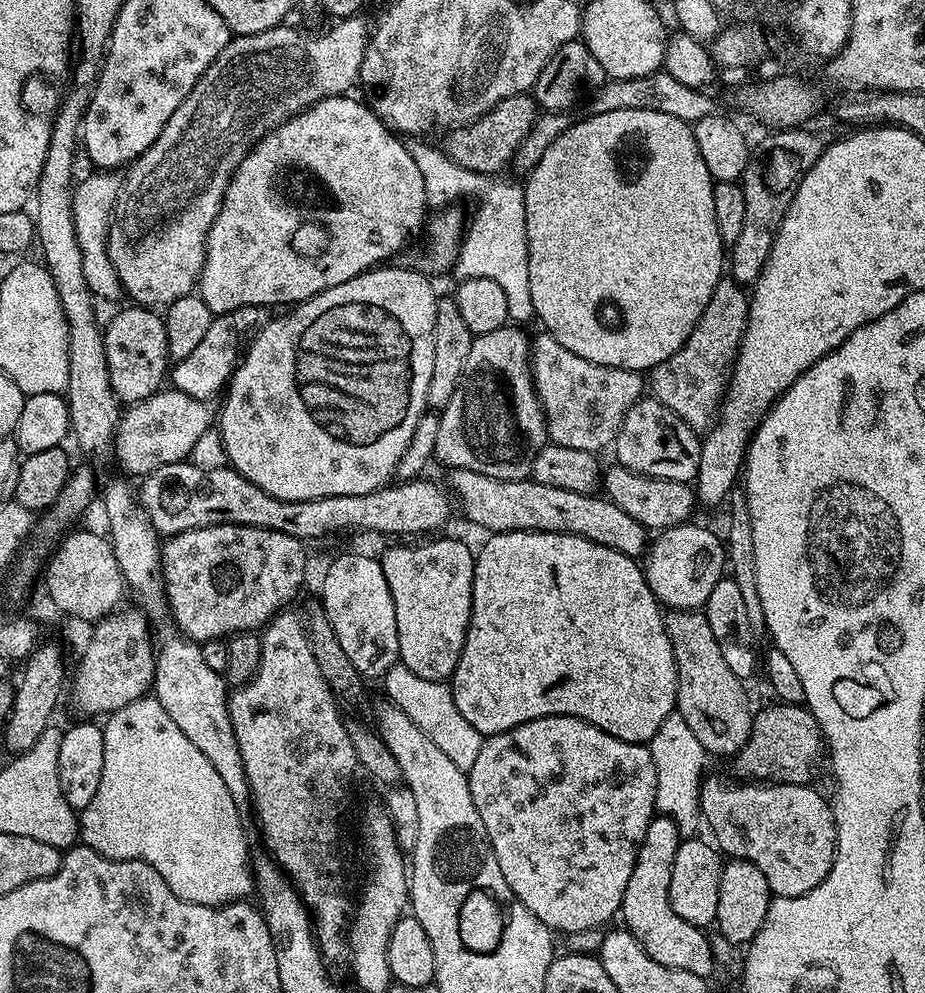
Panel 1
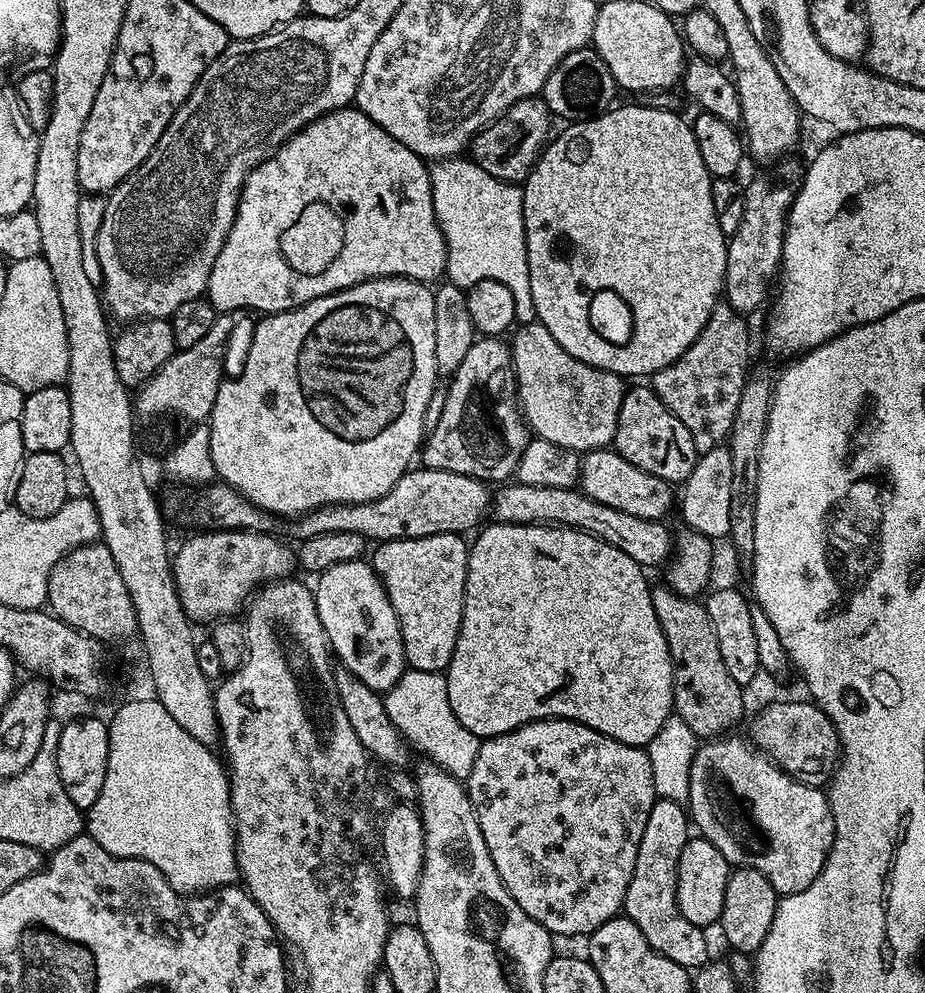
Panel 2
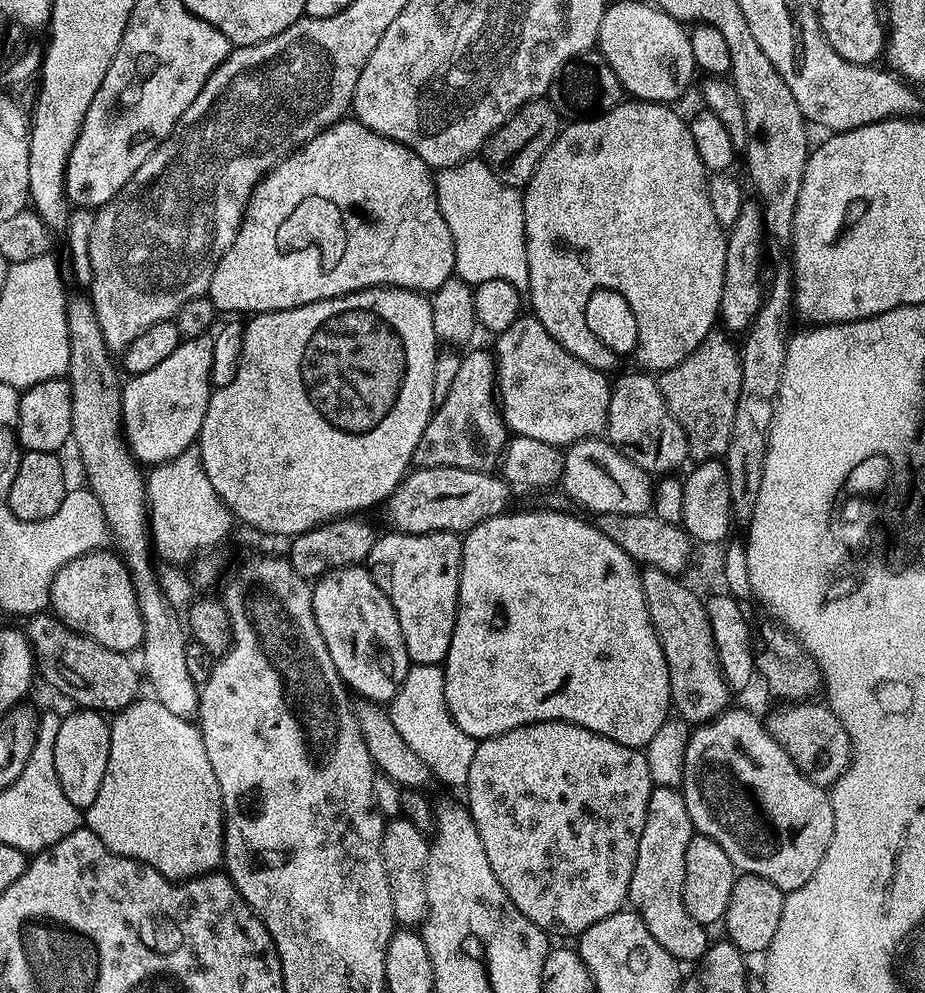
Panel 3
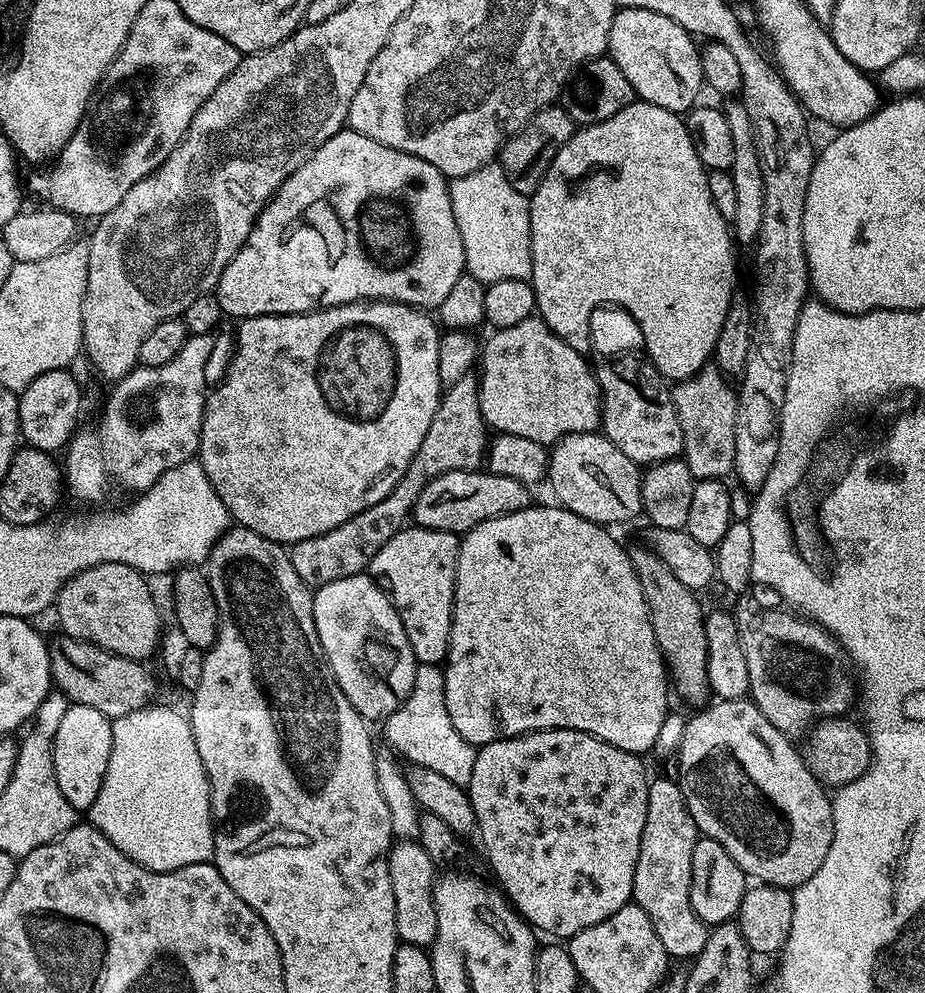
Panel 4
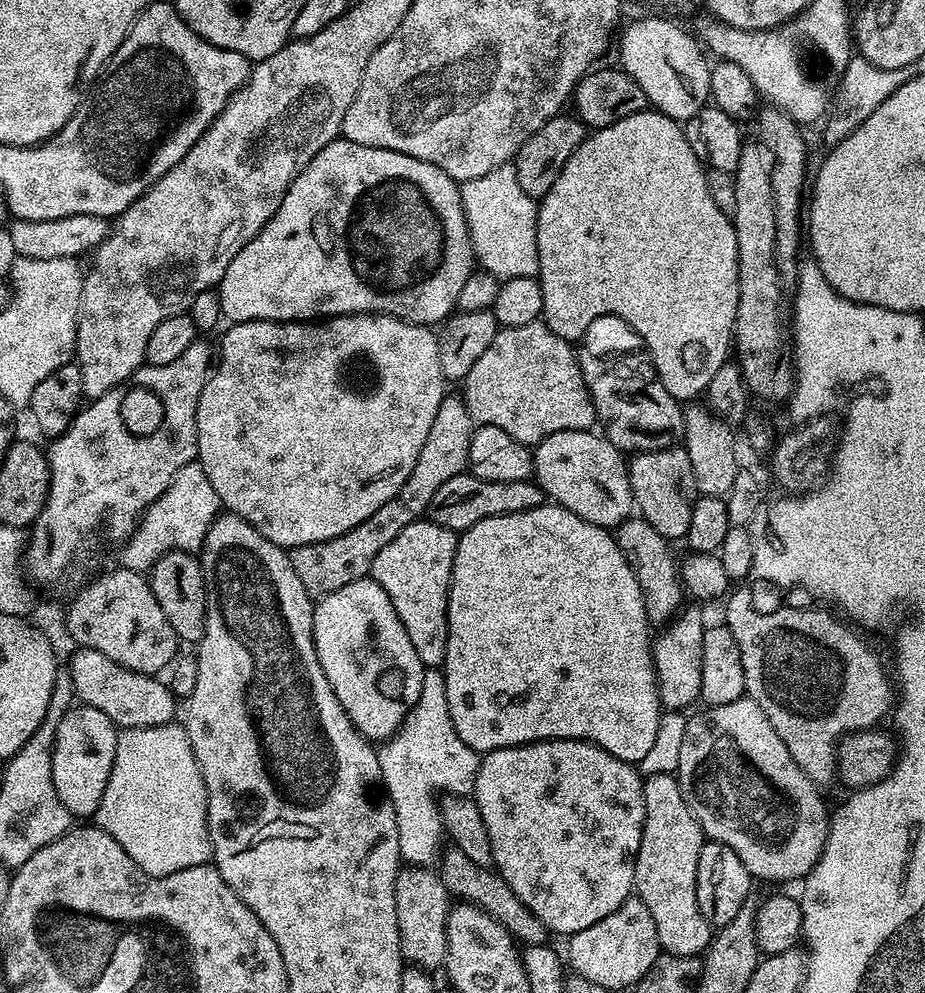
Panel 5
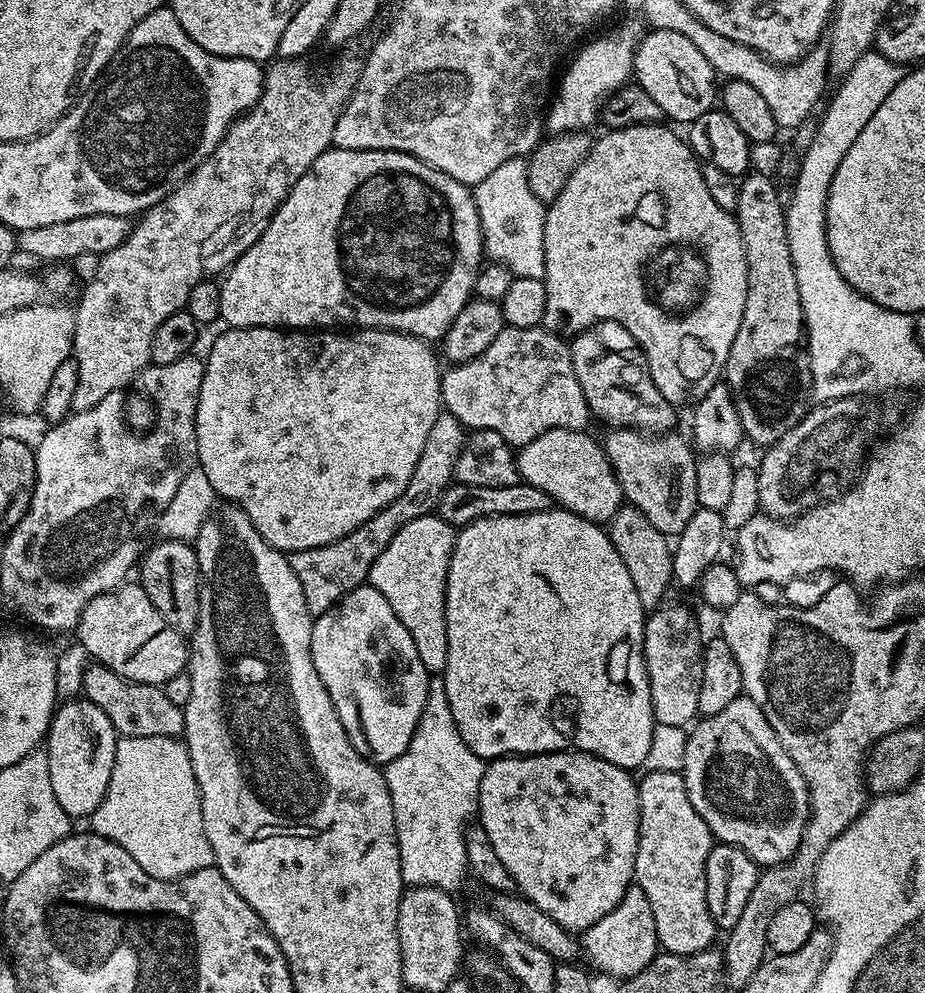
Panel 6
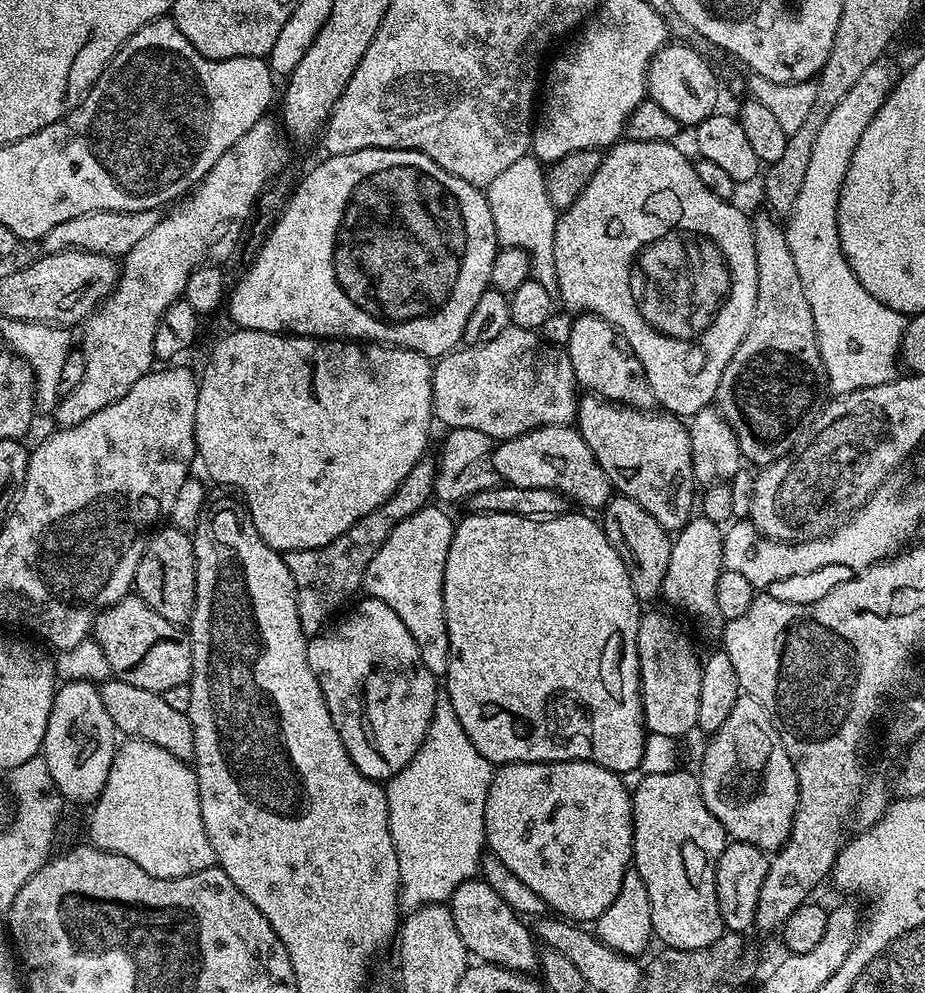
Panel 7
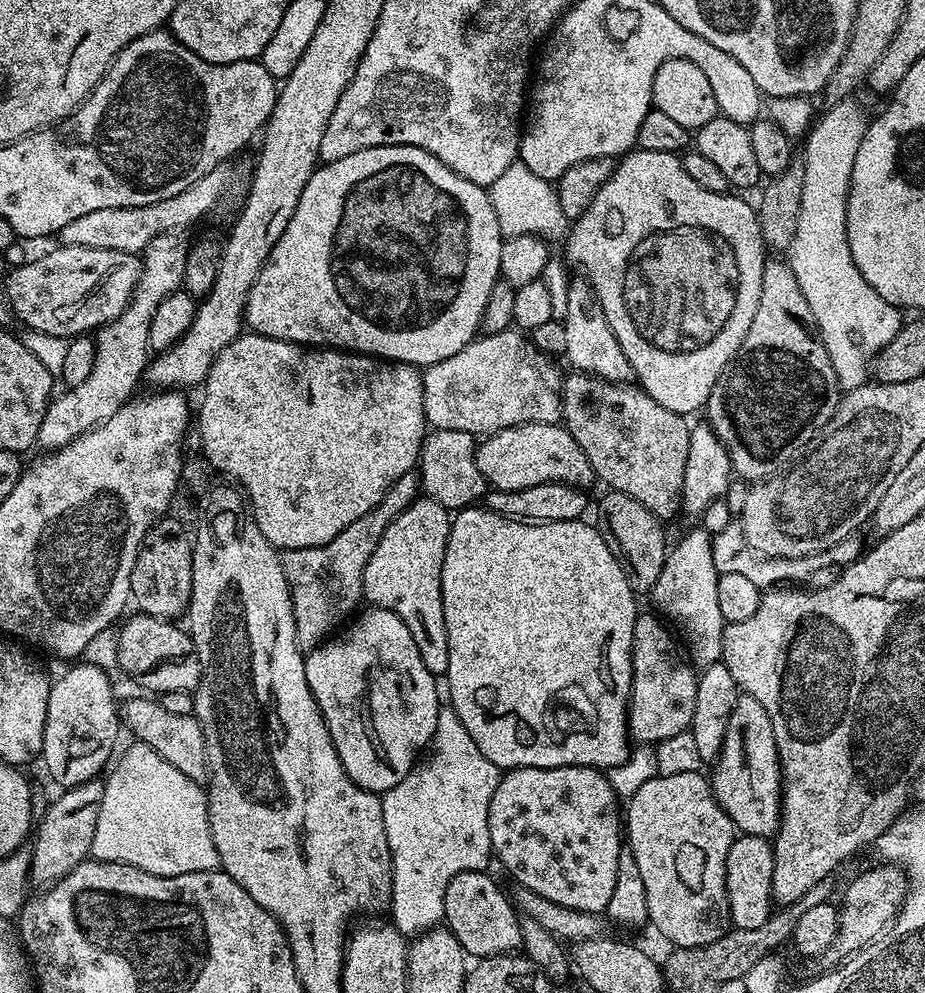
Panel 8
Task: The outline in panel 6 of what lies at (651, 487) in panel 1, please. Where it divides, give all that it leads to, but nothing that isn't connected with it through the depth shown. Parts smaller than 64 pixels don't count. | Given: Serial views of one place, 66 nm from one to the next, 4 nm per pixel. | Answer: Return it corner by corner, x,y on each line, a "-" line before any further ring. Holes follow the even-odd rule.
565,428
550,430
516,452
516,465
523,483
542,490
567,512
604,526
626,499
601,441
588,434
584,430
575,432

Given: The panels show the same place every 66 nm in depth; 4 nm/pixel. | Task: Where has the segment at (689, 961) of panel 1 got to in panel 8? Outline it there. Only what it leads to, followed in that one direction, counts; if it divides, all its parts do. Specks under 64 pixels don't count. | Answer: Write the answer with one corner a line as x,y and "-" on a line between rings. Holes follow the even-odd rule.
699,771
669,776
653,774
626,800
626,846
634,854
634,862
638,862
642,873
648,919
651,927
656,927
676,948
704,948
722,935
722,904
717,890
724,886
726,854
734,839
734,827
722,806
713,799
709,781
701,776

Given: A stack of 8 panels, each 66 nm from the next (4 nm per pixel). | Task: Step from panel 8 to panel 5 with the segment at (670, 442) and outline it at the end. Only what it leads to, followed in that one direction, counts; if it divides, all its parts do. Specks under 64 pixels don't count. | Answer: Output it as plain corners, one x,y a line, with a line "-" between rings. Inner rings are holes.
673,446
662,451
637,453
629,459
628,477
633,503
639,515
670,542
687,537
690,515
698,499
688,452
683,447

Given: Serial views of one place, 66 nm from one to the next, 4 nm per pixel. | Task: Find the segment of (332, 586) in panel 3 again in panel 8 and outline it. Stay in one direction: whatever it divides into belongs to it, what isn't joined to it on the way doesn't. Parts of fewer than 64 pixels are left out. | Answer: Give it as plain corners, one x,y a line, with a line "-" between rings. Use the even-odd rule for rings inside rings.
372,606
367,610
369,612
362,613
363,611
361,611
355,617
357,620
348,629
345,627
339,634
325,640
320,647
313,648
311,652
307,653
304,657
304,669
306,670
306,682
314,694
314,702
318,702
318,710
330,730
334,750
338,752
338,758
342,762
346,774
358,787
365,788
367,792
383,794
389,792
395,784
406,776
408,771
412,769
412,765
417,763
421,753
431,743
432,734
436,729
436,718
440,713
442,702
439,702
436,698
437,677
433,676
430,670
426,670
426,662
422,662
422,654
418,654
418,646
414,646
414,638
410,638
410,630
406,630
406,622
402,622
402,618
398,618
398,614
394,614
388,608

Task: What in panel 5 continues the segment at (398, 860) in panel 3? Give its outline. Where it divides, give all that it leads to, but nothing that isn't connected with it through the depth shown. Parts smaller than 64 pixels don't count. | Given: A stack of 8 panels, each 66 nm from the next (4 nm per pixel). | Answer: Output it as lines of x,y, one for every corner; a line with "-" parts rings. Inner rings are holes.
428,866
401,867
394,886
398,914
400,952
409,965
425,970
439,969
446,954
446,922
450,911
450,893
439,875

